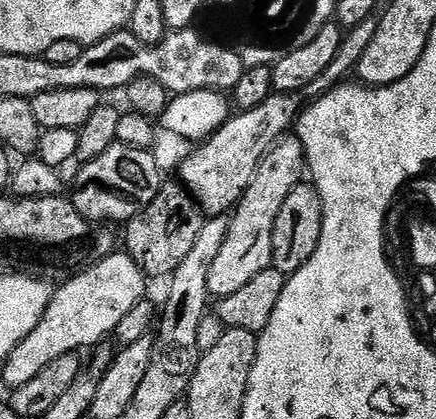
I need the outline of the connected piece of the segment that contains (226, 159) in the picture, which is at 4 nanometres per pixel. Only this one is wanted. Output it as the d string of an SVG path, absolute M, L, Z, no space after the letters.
M372 17L361 21L361 25L350 28L343 36L337 57L333 57L329 69L325 69L325 73L321 73L321 77L317 77L313 85L305 85L303 91L270 95L268 99L261 101L257 109L232 114L222 127L196 146L199 148L192 155L184 157L183 164L179 167L178 182L187 188L196 203L202 207L204 216L227 215L238 204L239 198L249 189L253 177L258 173L262 160L290 132L287 130L296 126L308 102L317 100L327 91L340 86L350 76L347 74L350 71L352 74L358 68L361 57L365 57L365 49L369 49L369 41L373 41L373 33L377 33L378 24L378 18Z

